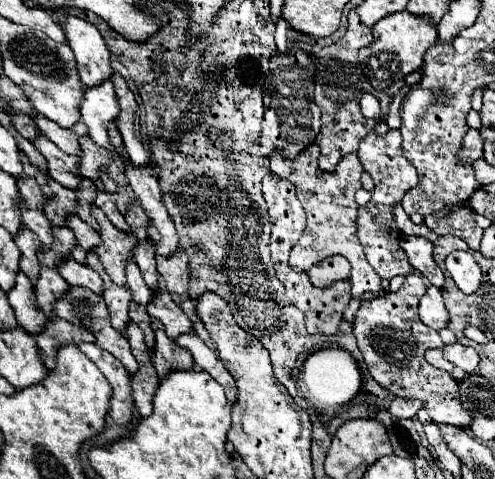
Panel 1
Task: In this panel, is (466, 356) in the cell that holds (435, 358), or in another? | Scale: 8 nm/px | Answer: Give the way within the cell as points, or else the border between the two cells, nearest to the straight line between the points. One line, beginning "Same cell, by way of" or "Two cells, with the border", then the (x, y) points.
Two cells, with the border (442, 350), (445, 359), (453, 363), (454, 366)

